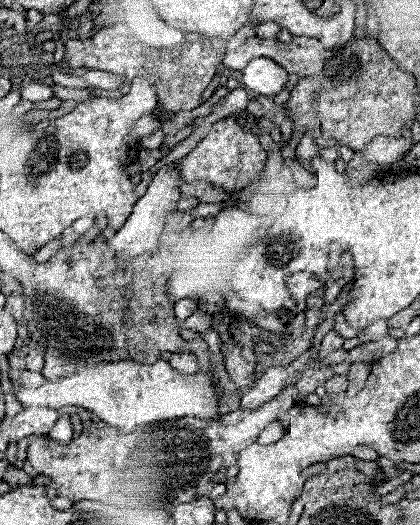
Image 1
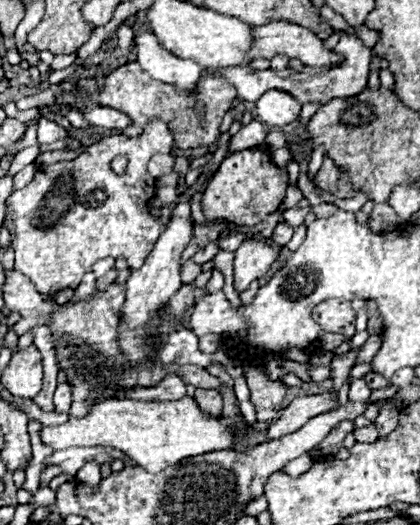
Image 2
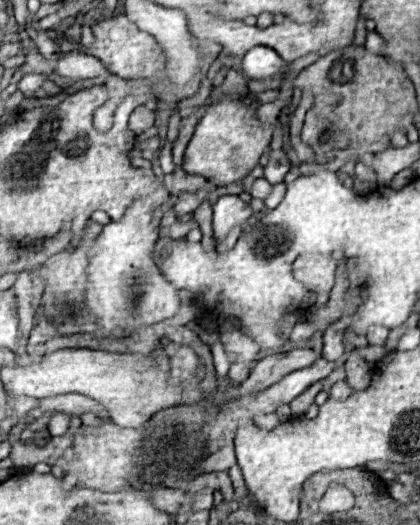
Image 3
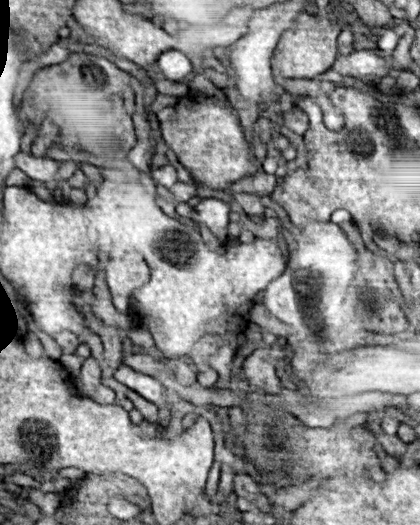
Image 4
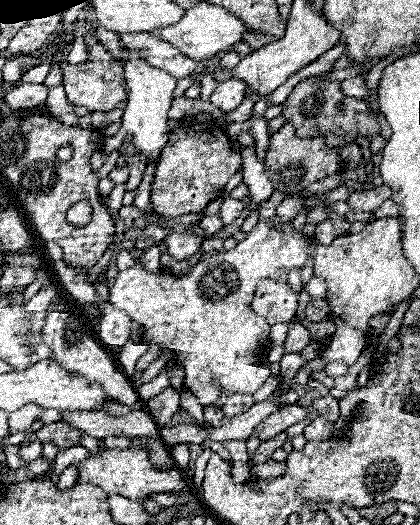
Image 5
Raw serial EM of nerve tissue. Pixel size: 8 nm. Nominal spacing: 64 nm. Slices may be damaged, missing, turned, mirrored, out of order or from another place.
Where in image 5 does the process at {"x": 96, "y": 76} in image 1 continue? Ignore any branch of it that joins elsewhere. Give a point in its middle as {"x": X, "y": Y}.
{"x": 29, "y": 95}

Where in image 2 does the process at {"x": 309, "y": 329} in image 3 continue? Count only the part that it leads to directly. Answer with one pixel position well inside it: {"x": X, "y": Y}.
{"x": 319, "y": 373}

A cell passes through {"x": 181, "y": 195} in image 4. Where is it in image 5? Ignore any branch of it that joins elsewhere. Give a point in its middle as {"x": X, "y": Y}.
{"x": 211, "y": 225}

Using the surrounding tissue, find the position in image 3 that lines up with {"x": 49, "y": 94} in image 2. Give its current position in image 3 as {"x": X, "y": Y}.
{"x": 35, "y": 41}

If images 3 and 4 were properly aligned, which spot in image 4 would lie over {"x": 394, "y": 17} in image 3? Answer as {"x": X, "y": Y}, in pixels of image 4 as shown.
{"x": 39, "y": 26}

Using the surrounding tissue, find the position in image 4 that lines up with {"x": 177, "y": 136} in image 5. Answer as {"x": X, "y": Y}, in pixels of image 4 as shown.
{"x": 222, "y": 104}

